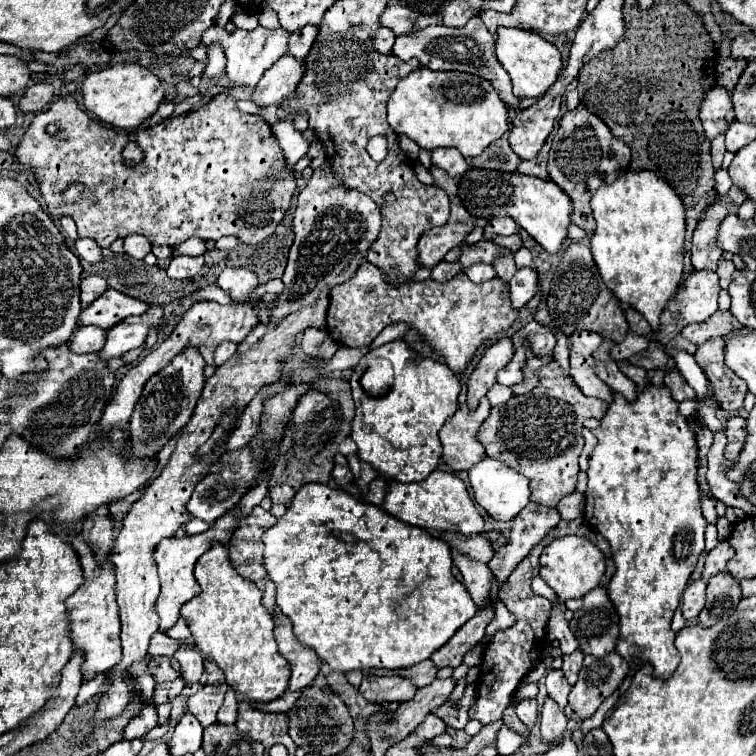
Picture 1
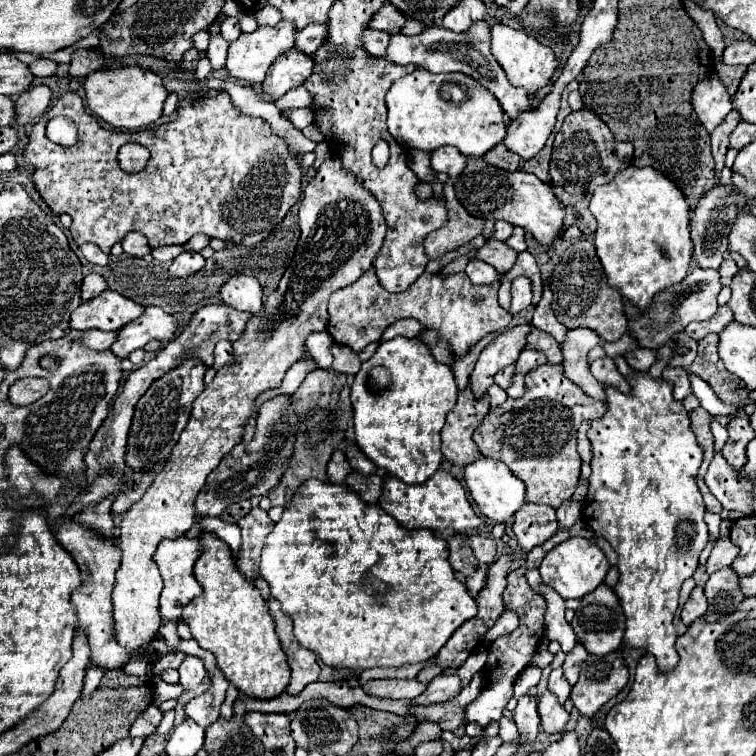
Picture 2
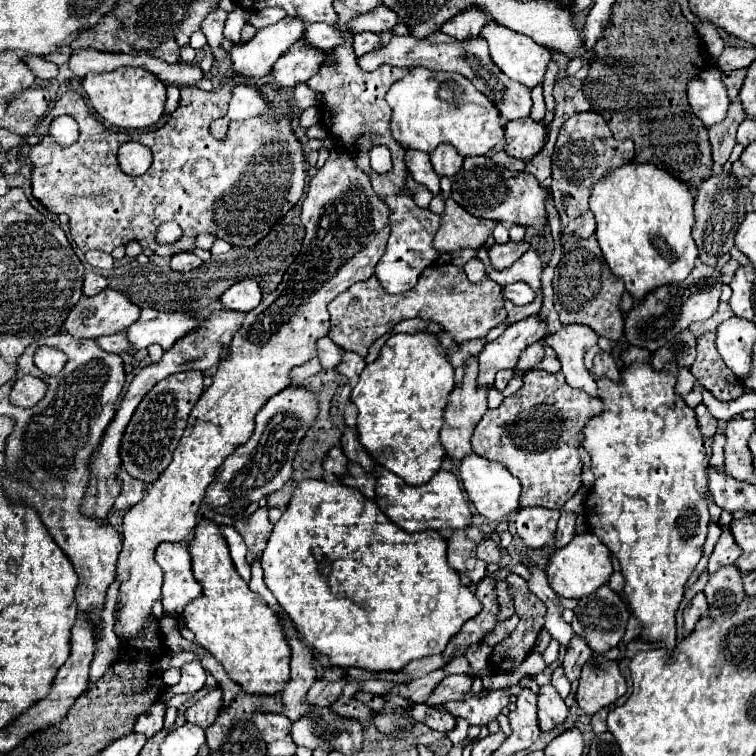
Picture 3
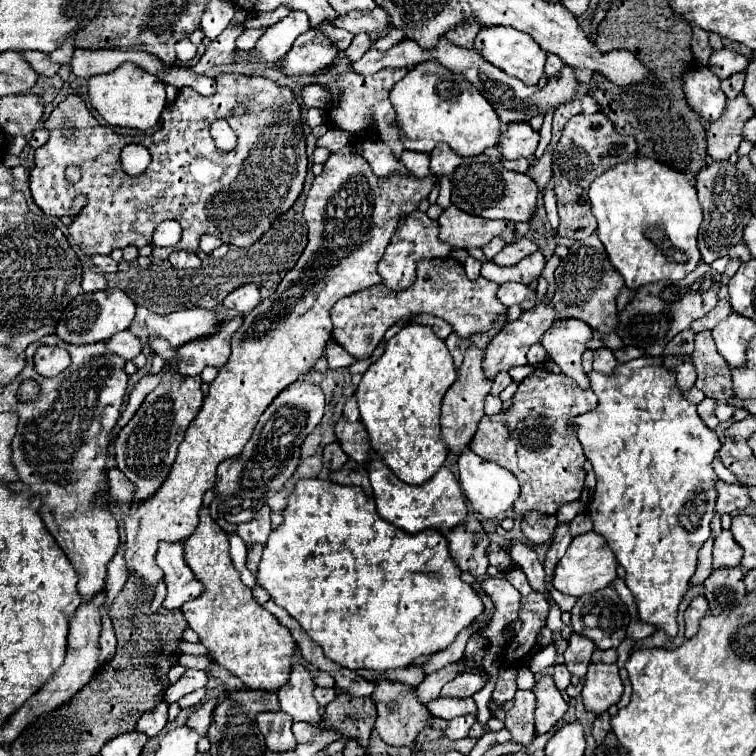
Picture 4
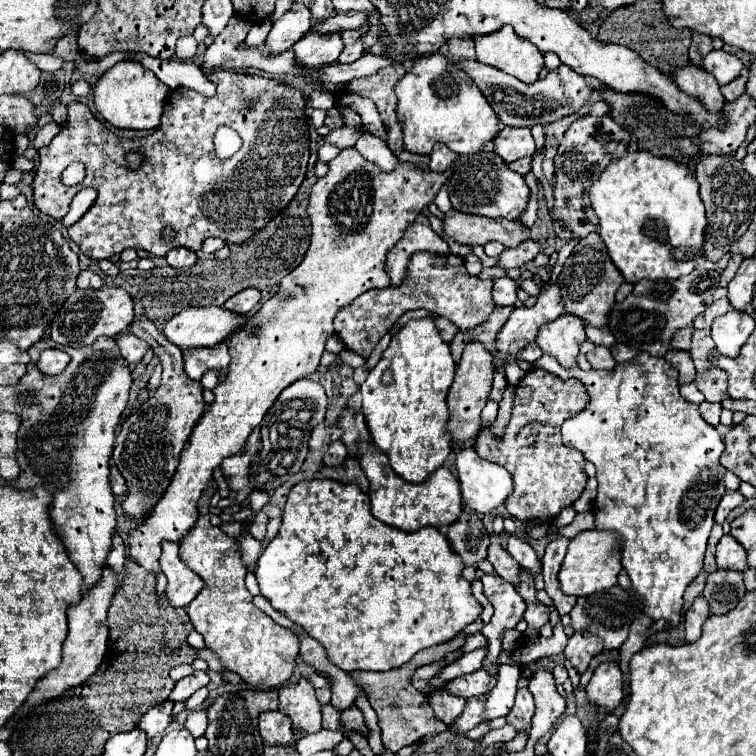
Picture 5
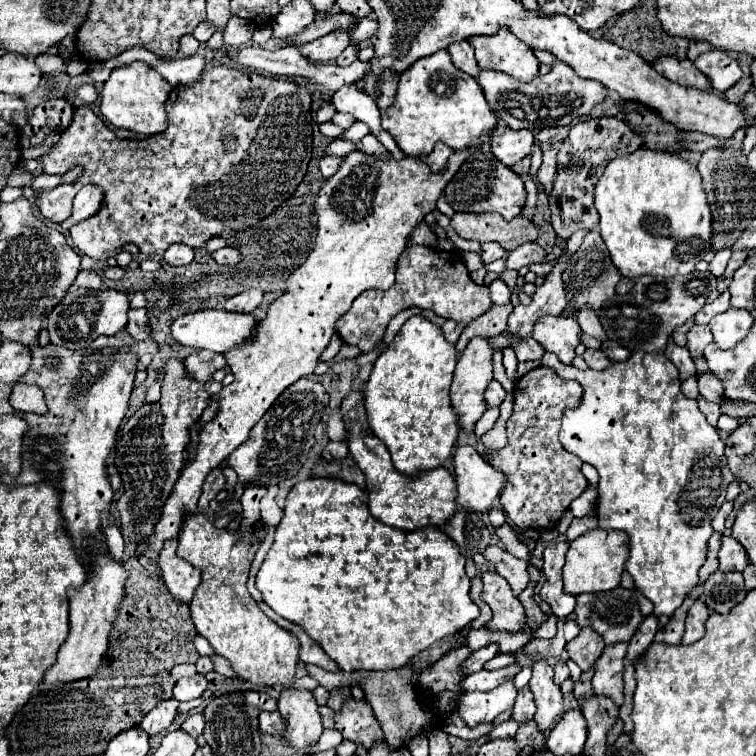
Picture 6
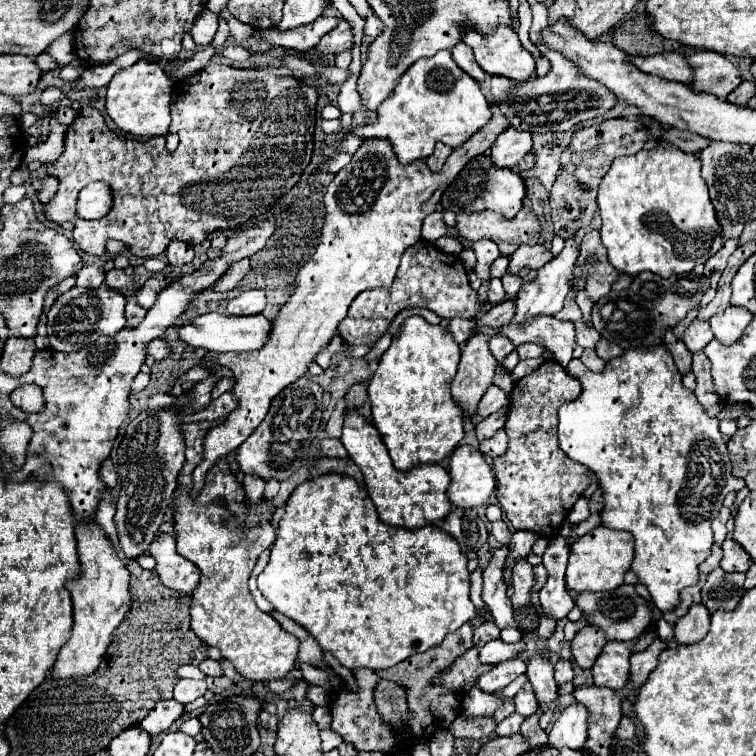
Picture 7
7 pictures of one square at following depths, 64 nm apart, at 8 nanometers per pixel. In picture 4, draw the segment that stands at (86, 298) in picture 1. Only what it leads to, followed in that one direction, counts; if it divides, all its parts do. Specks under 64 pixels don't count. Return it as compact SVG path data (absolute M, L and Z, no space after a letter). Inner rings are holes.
M84 270L84 274L82 274L82 290L84 292L98 292L100 288L106 288L106 278L100 272Z

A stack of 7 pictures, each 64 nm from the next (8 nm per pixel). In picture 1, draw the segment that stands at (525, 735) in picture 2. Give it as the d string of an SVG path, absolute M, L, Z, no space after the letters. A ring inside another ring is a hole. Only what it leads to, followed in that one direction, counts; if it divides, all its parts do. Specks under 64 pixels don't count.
M522 700L518 706L516 706L516 714L518 718L528 726L532 728L538 720L538 708L536 708L536 700Z

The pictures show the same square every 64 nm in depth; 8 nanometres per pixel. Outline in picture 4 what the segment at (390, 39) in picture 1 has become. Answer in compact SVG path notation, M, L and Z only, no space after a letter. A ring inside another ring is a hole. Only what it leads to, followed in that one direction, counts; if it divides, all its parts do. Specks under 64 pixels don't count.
M356 34L354 40L352 40L352 44L350 44L348 50L346 50L346 56L348 56L352 62L356 62L356 60L362 58L362 54L364 54L366 50L370 50L372 46L374 46L374 42L370 40L368 34Z

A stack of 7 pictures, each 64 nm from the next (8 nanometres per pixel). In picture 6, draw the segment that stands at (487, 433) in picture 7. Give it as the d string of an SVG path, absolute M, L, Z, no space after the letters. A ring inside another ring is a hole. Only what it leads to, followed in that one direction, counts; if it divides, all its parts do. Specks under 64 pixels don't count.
M486 408L482 418L476 424L476 436L482 436L484 432L488 432L494 426L496 418L498 418L498 408Z

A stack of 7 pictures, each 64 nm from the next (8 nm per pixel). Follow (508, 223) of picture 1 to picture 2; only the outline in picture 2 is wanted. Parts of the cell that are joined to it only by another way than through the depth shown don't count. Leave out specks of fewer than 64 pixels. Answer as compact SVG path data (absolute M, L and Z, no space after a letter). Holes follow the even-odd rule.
M496 220L494 222L493 232L496 240L506 240L512 234L512 230L514 230L514 226L510 226L506 220Z

